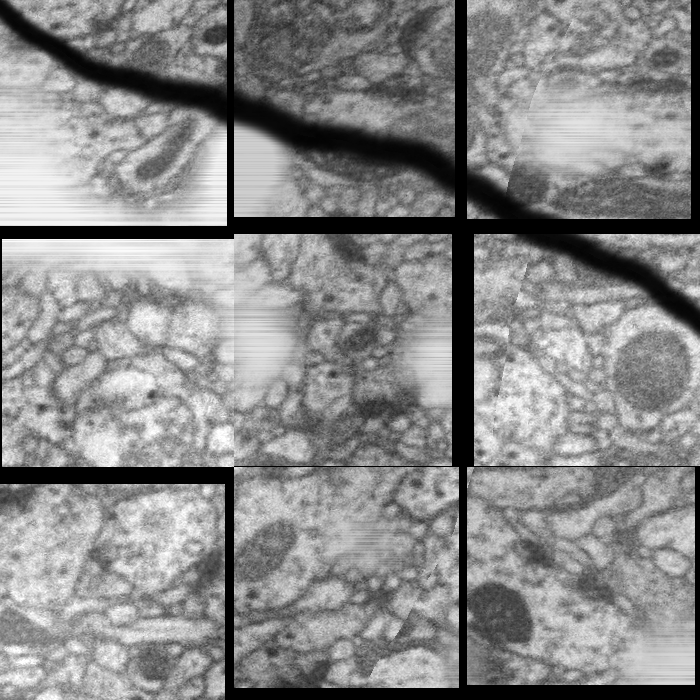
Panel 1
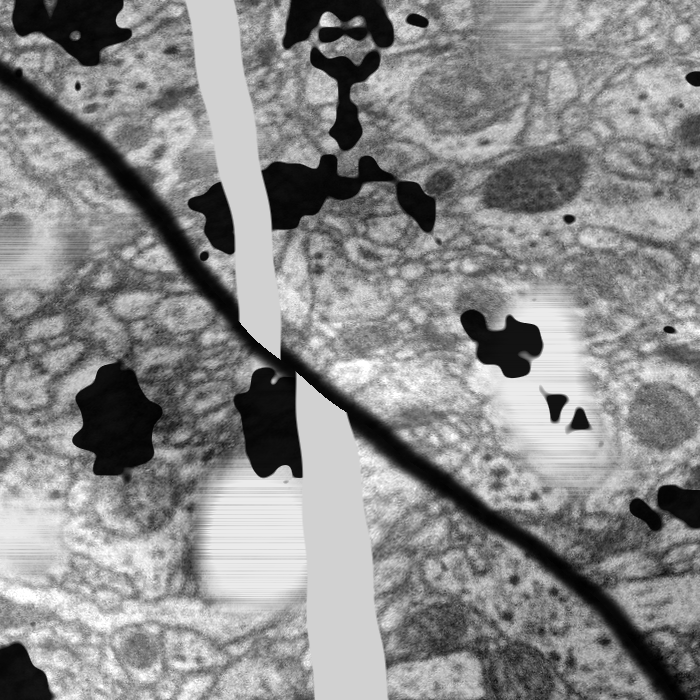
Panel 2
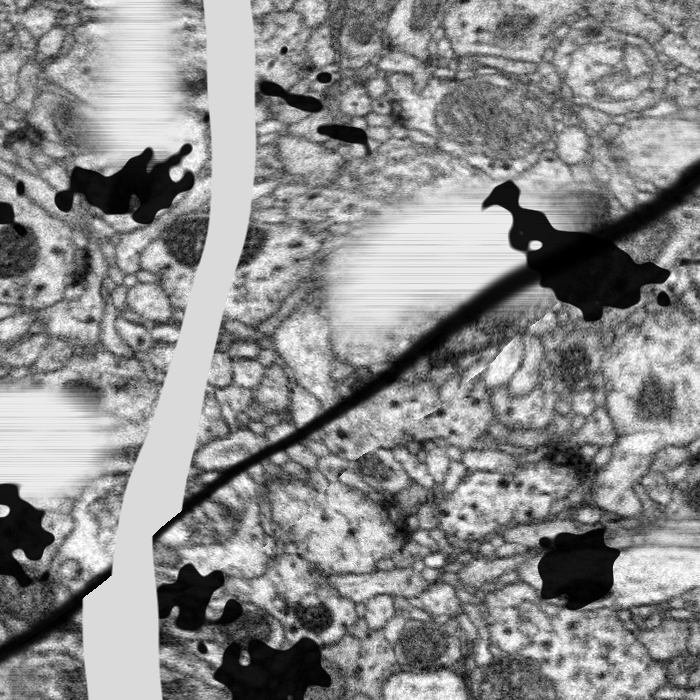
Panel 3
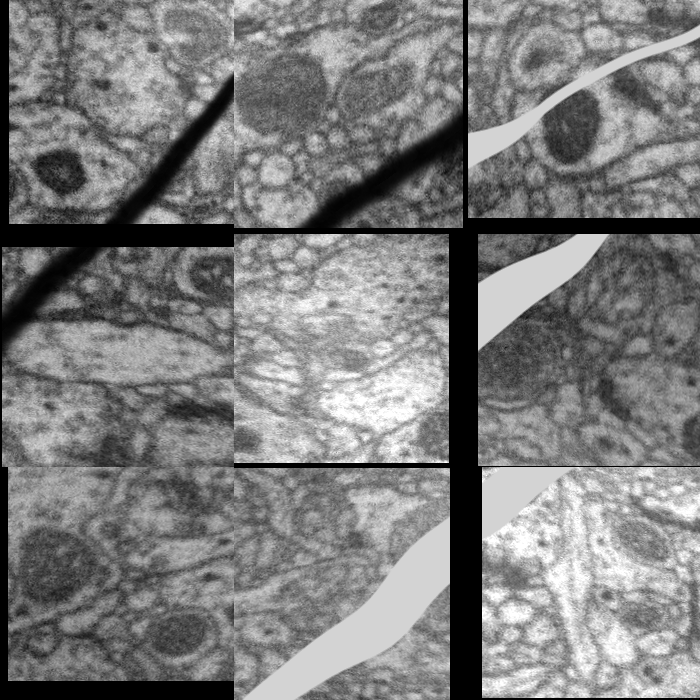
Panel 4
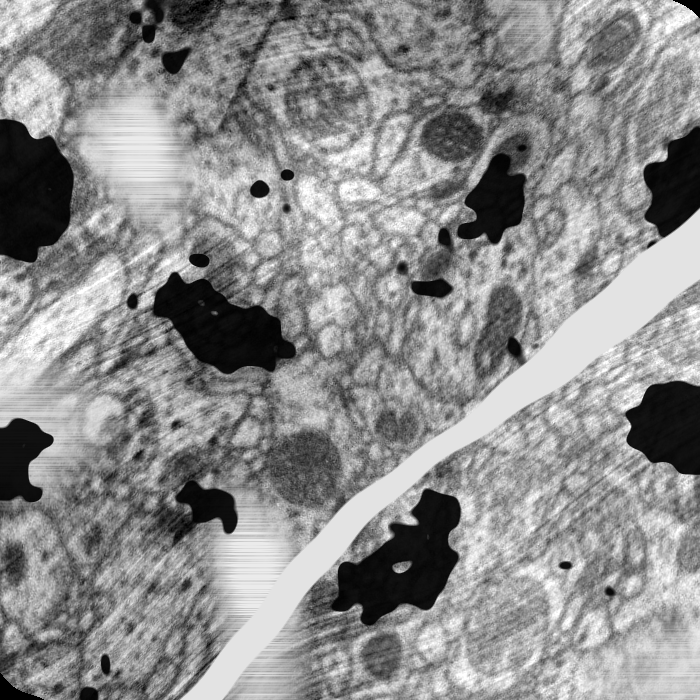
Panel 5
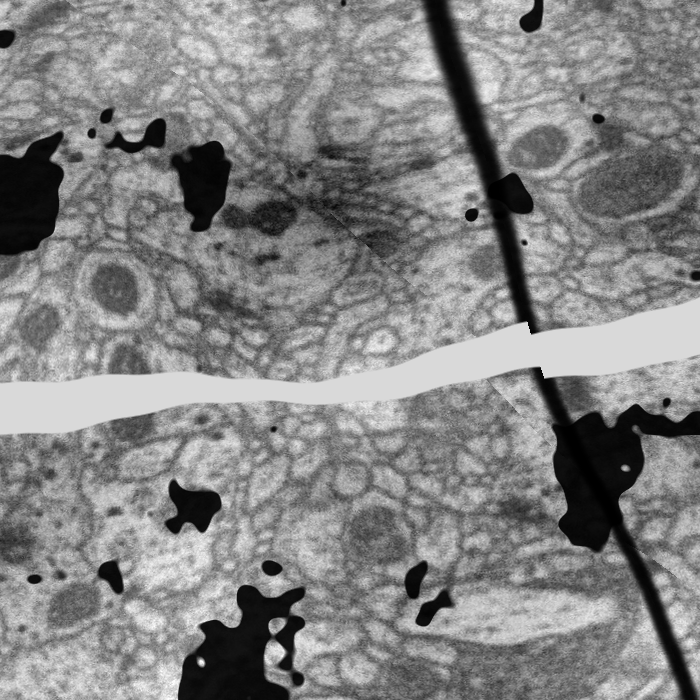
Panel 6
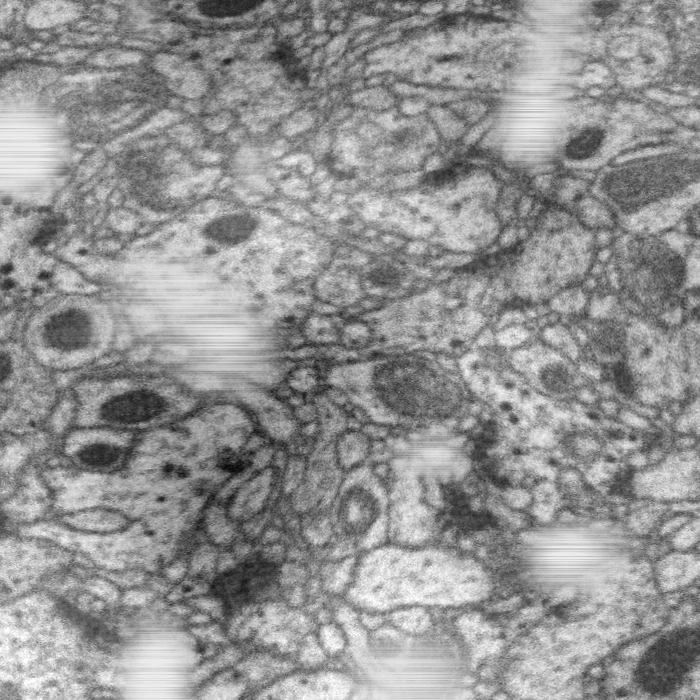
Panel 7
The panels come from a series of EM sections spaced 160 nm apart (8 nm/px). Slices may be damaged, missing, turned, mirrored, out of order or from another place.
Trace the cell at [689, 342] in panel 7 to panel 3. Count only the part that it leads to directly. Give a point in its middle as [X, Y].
[667, 384]

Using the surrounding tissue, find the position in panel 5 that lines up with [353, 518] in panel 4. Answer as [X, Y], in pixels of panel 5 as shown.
[576, 541]

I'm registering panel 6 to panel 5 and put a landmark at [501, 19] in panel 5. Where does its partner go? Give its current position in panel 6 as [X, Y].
[4, 462]

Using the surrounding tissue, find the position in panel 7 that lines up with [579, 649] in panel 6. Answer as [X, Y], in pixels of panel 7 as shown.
[528, 615]

